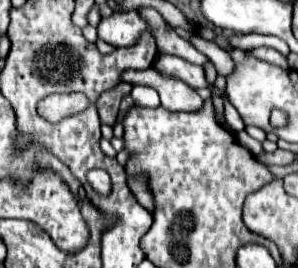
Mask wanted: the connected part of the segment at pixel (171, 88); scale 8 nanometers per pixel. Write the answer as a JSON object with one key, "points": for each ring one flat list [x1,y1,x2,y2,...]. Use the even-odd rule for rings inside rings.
{"points":[[154,68,150,70,126,70,122,74,122,82,130,82,132,86,142,84,150,86,160,94,162,106,166,110,176,112,196,112,204,106,204,100,196,94,196,90,188,88,184,82,176,78,168,78,158,74]]}

